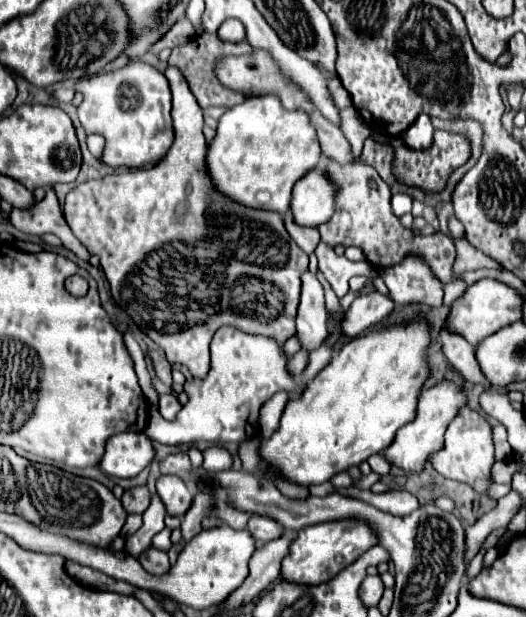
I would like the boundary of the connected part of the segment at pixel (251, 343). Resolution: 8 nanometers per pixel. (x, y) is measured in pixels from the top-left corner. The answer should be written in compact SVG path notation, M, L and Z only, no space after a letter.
M220 327L214 333L210 355L212 365L208 375L186 383L190 399L174 421L152 417L150 413L144 433L152 441L160 441L164 445L194 445L198 441L240 443L250 439L250 427L258 425L258 411L266 399L282 389L292 395L302 391L302 385L296 383L286 371L282 349L270 337L248 335L236 327Z

